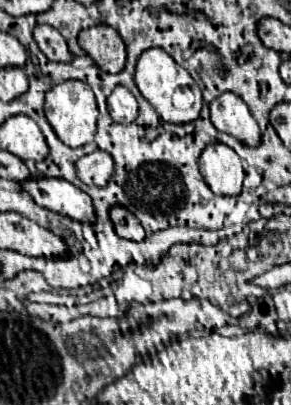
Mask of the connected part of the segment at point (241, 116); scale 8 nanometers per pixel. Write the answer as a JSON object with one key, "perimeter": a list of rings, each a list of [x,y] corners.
{"perimeter":[[[223,93],[215,101],[211,101],[211,121],[217,131],[233,135],[237,141],[249,147],[257,147],[261,143],[261,129],[249,107],[235,93]]]}

